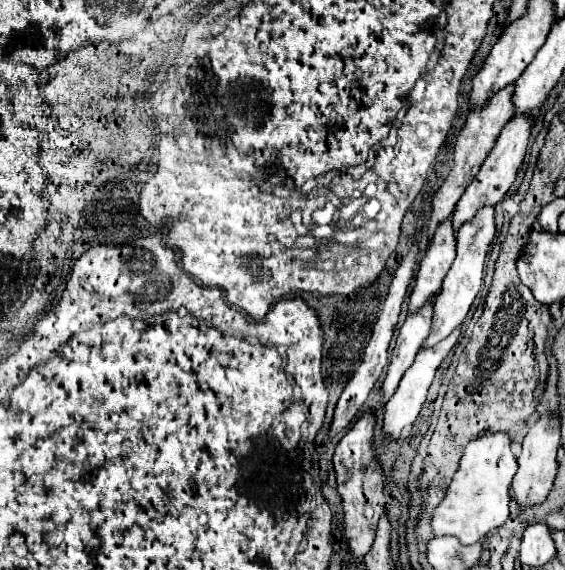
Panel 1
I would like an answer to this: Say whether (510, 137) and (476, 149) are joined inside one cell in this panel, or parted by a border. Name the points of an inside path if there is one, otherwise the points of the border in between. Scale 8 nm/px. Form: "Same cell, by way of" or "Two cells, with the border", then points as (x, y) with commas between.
Two cells, with the border (467, 188), (477, 177), (483, 162), (493, 149), (494, 143), (496, 143), (499, 134), (503, 131), (505, 124), (515, 116)

